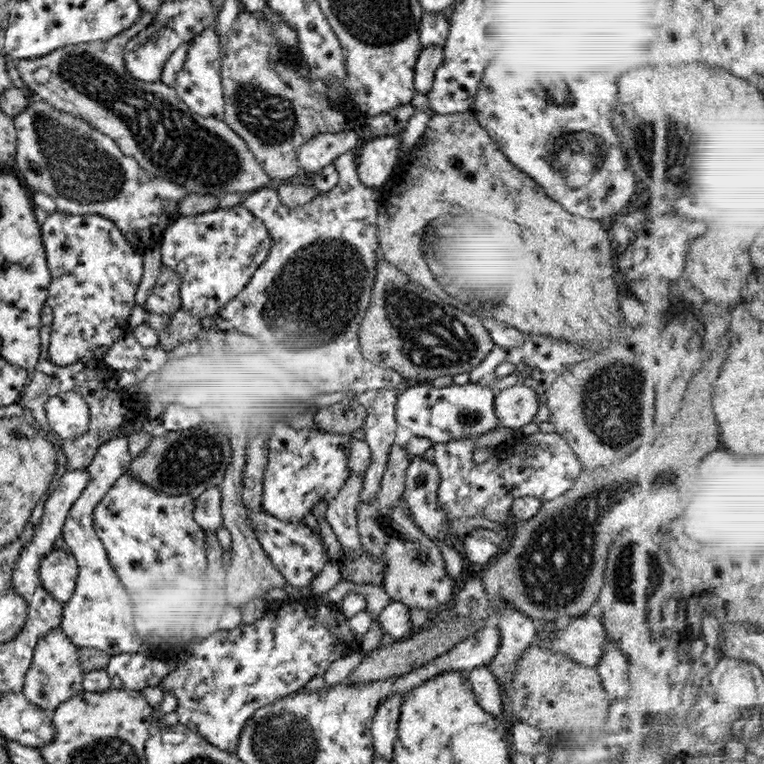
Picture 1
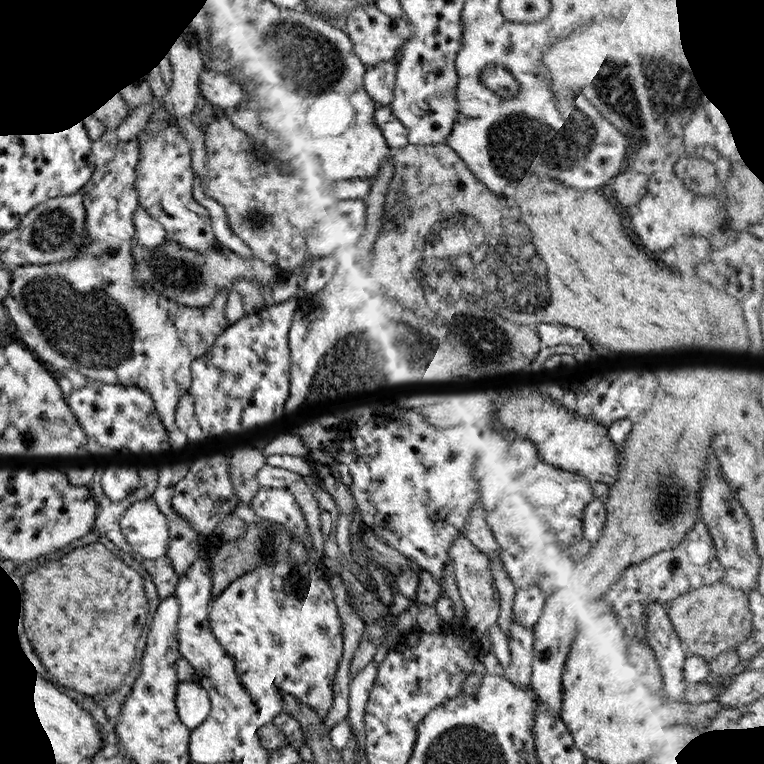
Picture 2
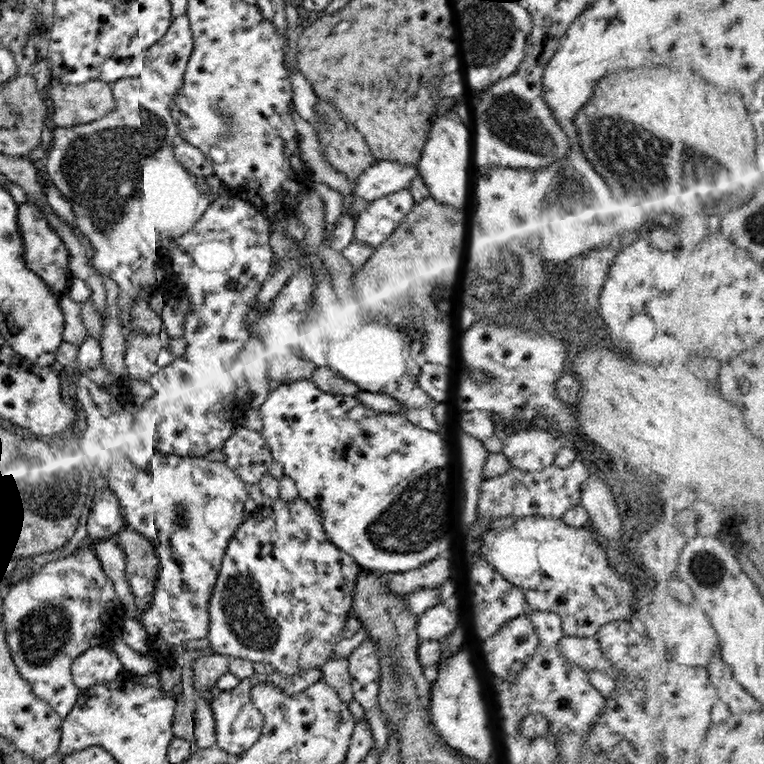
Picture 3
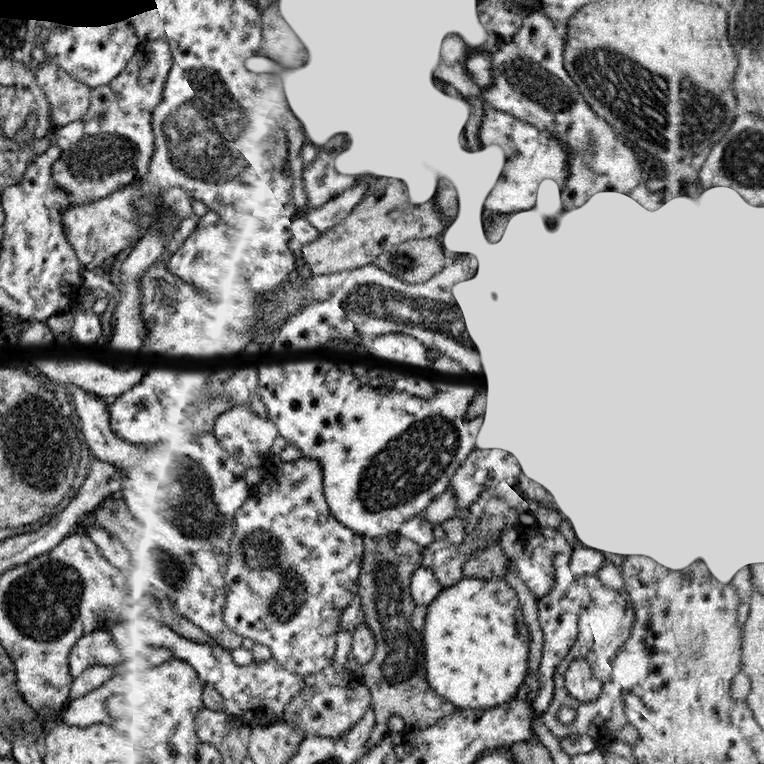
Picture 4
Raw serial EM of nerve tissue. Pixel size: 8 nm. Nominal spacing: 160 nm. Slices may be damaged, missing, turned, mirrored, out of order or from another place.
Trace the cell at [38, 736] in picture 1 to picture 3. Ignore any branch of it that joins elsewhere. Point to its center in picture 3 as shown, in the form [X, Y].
[6, 702]

